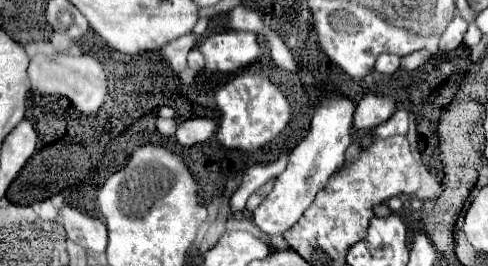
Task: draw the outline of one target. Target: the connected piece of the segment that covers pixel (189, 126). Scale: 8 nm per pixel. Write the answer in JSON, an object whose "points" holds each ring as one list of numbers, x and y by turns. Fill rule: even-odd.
{"points":[[188,119,184,123,178,125,176,131,176,139,180,145,196,145,196,143,204,143,208,137,212,137,216,133,216,123,212,119]]}

